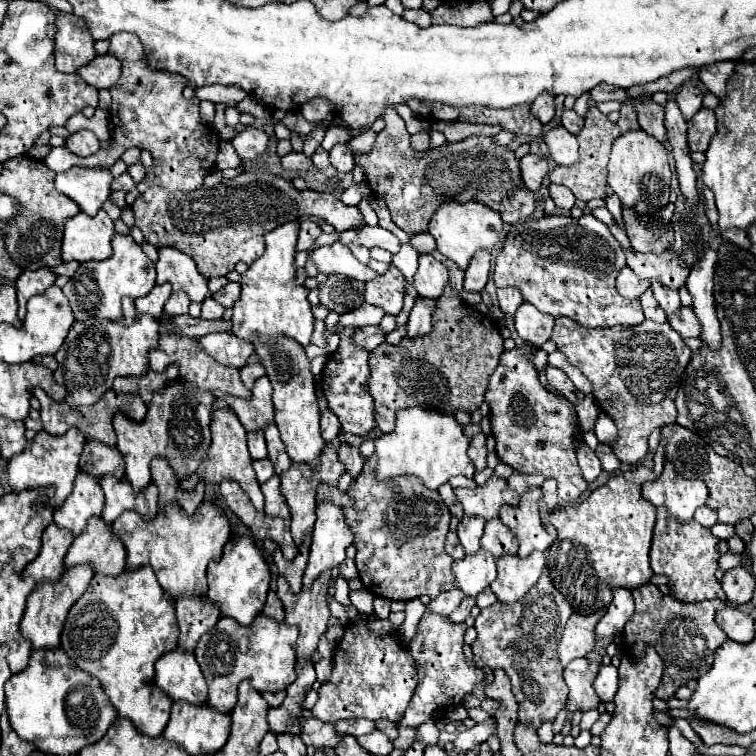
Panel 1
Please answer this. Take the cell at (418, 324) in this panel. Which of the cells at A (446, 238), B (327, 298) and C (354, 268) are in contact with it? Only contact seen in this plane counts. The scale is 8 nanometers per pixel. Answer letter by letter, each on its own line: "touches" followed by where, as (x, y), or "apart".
A: apart
B: apart
C: apart

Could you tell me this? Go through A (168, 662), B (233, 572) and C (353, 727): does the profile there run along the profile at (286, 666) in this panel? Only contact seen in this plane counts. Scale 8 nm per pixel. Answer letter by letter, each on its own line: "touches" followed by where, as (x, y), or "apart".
A: touches (203, 676)
B: touches (238, 622)
C: apart

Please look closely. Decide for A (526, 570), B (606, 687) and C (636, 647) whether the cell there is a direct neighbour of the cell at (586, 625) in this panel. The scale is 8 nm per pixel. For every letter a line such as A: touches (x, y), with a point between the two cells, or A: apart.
A: apart
B: apart
C: apart

